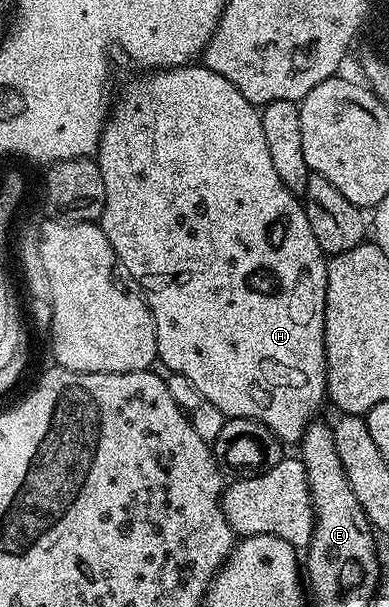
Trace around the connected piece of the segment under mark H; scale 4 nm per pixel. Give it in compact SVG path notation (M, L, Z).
M203 65L156 69L151 75L152 79L134 80L125 89L124 96L111 104L104 134L100 136L100 146L94 156L106 189L106 205L98 220L100 228L114 249L117 264L136 278L142 298L152 310L157 360L161 364L164 362L174 374L181 375L214 410L221 411L221 416L265 423L281 443L299 444L304 431L320 415L320 406L326 403L328 393L324 348L328 259L310 229L303 202L297 192L289 191L274 169L257 104L246 101L246 97L242 97L226 77L218 77L218 73Z

